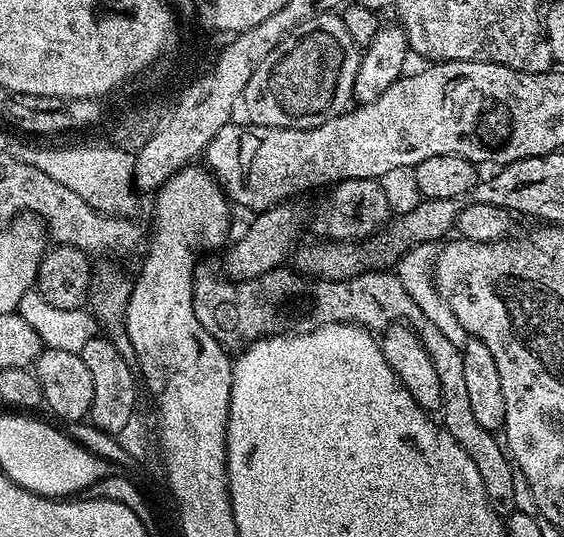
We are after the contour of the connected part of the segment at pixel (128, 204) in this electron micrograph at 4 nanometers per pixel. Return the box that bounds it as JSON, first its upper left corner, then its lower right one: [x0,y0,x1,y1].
[17,144,137,216]

